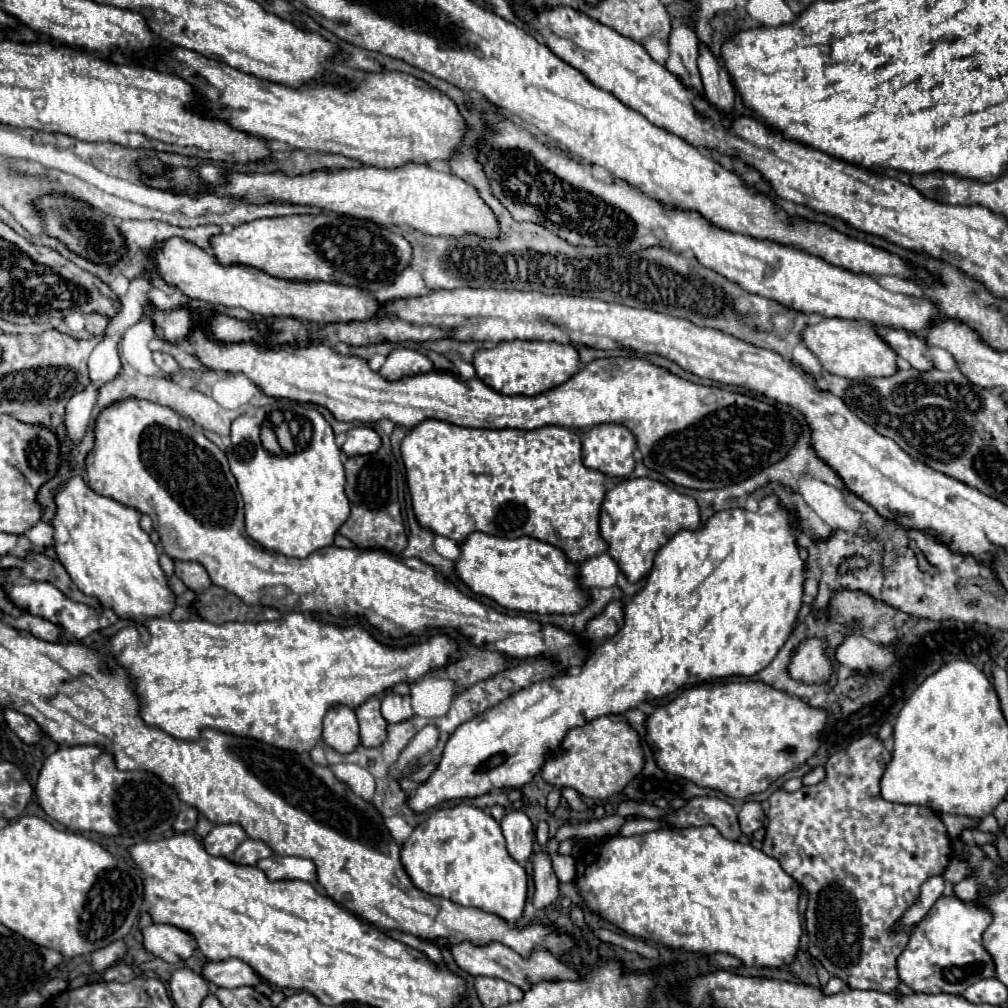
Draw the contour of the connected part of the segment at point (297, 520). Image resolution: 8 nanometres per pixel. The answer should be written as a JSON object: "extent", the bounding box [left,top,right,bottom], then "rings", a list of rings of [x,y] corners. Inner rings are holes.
{"extent":[226,399,350,559],"rings":[[[282,399],[274,405],[260,407],[254,417],[240,415],[232,423],[230,437],[232,445],[226,449],[226,457],[244,499],[248,537],[264,549],[298,559],[332,545],[334,535],[350,515],[350,505],[344,493],[342,451],[334,443],[330,423],[316,409]],[[274,409],[278,417],[292,419],[290,431],[296,453],[270,455],[260,445],[260,425]]]}

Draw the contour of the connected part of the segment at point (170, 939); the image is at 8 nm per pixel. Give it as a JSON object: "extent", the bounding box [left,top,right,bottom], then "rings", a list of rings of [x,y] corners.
{"extent":[144,925,196,963],"rings":[[[150,925],[144,929],[144,945],[150,953],[166,963],[180,963],[196,953],[196,939],[192,933],[174,925]]]}

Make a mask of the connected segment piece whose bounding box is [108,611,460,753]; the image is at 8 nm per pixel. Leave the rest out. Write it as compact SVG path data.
M300 611L286 613L276 621L222 625L158 617L146 621L146 627L148 631L140 633L134 625L128 625L108 645L112 655L118 655L118 663L136 679L144 723L160 727L176 739L198 739L200 729L214 727L298 753L310 751L320 739L322 719L332 707L346 705L358 709L368 699L390 691L398 683L414 685L426 673L446 669L460 655L458 641L446 633L430 635L424 643L392 647L376 641L362 625L326 623L306 617Z

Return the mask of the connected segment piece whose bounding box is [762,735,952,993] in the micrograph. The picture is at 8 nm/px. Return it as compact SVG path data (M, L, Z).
M866 735L826 761L824 781L794 793L774 791L768 799L770 811L762 847L762 851L776 857L782 869L810 895L806 909L810 955L816 957L830 975L844 979L852 989L874 989L882 993L896 991L896 959L912 933L912 929L894 933L894 923L916 901L920 885L930 877L942 875L952 859L952 841L938 813L928 807L888 803L882 799L878 781L890 759L892 755L882 739L878 735Z

